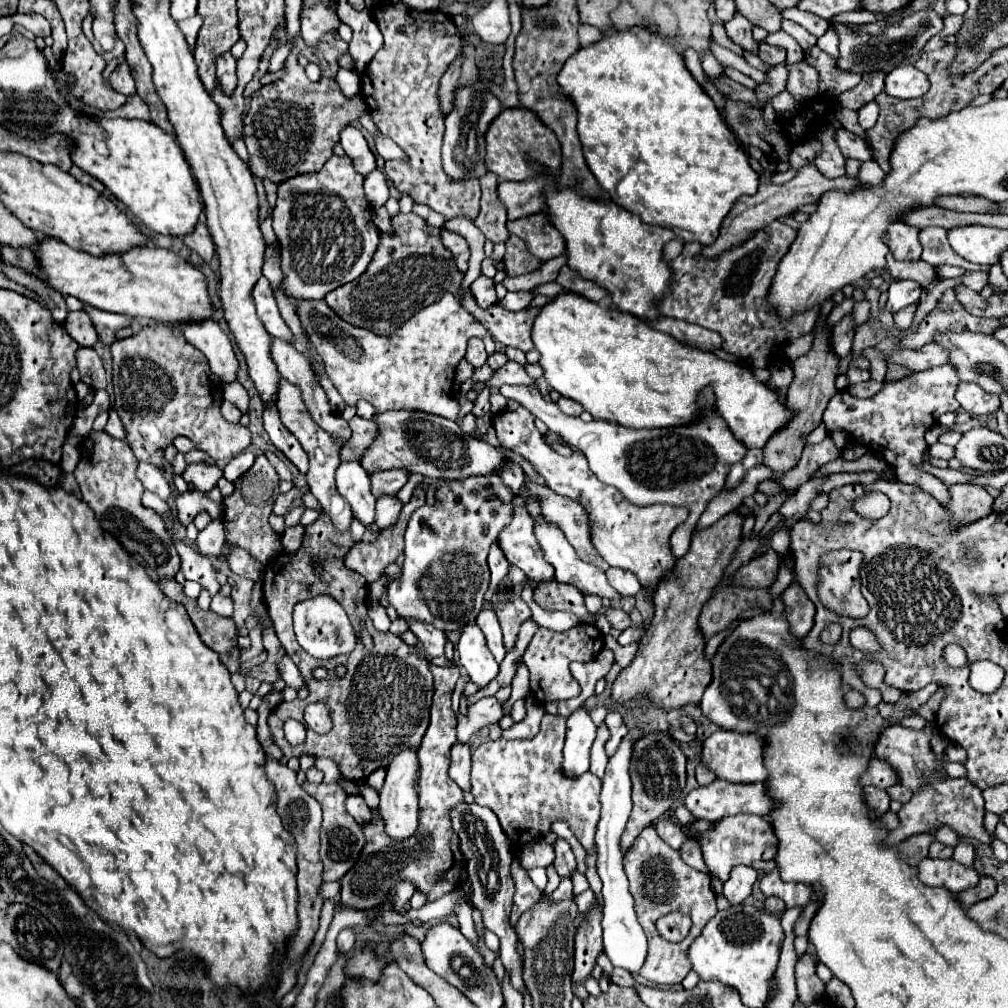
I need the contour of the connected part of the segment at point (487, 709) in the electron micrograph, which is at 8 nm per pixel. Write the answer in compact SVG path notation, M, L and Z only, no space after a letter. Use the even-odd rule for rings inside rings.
M494 697L494 703L486 703L486 699L480 699L474 703L466 715L458 713L458 741L468 743L470 735L482 729L484 725L498 723L504 717L504 703L500 703Z

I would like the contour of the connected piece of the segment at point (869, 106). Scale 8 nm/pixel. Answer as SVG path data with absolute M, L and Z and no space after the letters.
M874 101L866 103L866 107L862 107L862 111L858 111L858 119L864 129L870 129L878 119L878 105Z

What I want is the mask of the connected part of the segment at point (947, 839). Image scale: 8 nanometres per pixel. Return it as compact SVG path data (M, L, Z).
M940 827L938 829L938 833L932 833L934 835L934 839L936 841L940 841L940 843L944 843L944 845L956 845L958 843L958 835L956 835L956 831L952 831L950 827Z

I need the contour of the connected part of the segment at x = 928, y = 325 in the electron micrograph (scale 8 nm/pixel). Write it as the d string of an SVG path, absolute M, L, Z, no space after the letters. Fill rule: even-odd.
M950 289L944 293L936 309L924 317L924 321L918 327L918 333L906 331L906 337L902 339L902 347L922 347L932 341L932 335L936 335L938 331L946 331L946 329L994 333L998 327L1000 327L998 319L978 319L962 311L962 305L954 299L954 289Z

